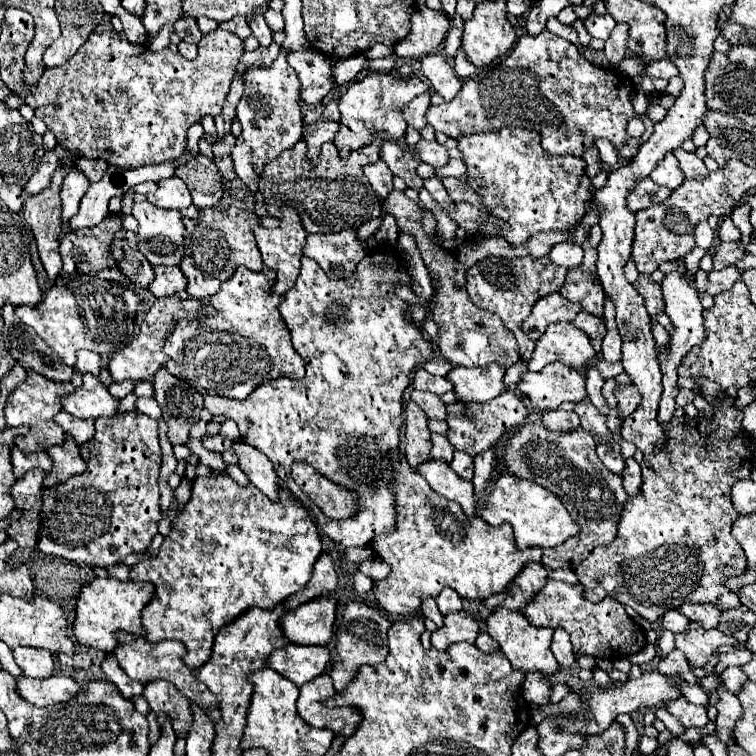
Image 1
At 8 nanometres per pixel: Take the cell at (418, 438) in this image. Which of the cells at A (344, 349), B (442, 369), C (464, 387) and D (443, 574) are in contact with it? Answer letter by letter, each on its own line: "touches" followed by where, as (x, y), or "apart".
A: touches (402, 430)
B: apart
C: apart
D: touches (407, 459)

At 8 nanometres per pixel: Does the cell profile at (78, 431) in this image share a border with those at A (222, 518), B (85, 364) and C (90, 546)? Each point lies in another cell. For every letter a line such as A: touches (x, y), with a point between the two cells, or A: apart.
A: apart
B: apart
C: touches (92, 436)

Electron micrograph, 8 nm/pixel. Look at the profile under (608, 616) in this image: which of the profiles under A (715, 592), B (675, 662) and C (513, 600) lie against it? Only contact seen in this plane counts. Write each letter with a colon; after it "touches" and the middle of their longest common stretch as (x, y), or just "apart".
A: touches (600, 600)
B: apart
C: touches (534, 595)

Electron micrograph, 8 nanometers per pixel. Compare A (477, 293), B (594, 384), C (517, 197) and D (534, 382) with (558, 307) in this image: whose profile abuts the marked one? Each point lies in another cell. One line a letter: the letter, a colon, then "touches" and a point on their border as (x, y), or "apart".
A: touches (530, 312)
B: apart
C: apart
D: apart

